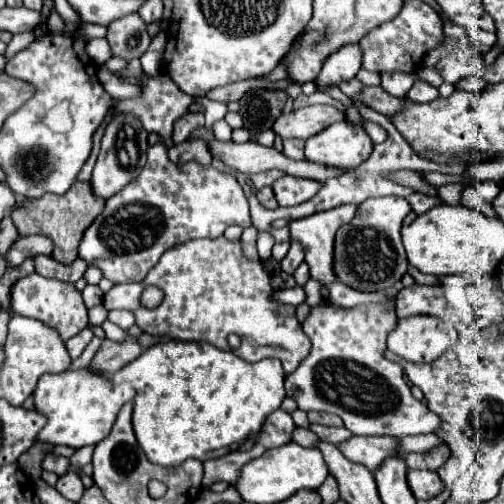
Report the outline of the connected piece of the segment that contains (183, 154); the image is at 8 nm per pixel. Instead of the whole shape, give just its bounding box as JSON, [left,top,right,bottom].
[169,139,211,167]

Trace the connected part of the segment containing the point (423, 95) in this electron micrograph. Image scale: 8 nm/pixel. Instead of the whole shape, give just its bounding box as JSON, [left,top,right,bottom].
[407,79,439,103]

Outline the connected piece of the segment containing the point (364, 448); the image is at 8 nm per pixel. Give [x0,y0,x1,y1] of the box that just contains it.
[337,435,399,471]

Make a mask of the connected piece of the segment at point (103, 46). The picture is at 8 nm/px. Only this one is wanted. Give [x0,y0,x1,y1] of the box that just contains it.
[87,39,111,65]

